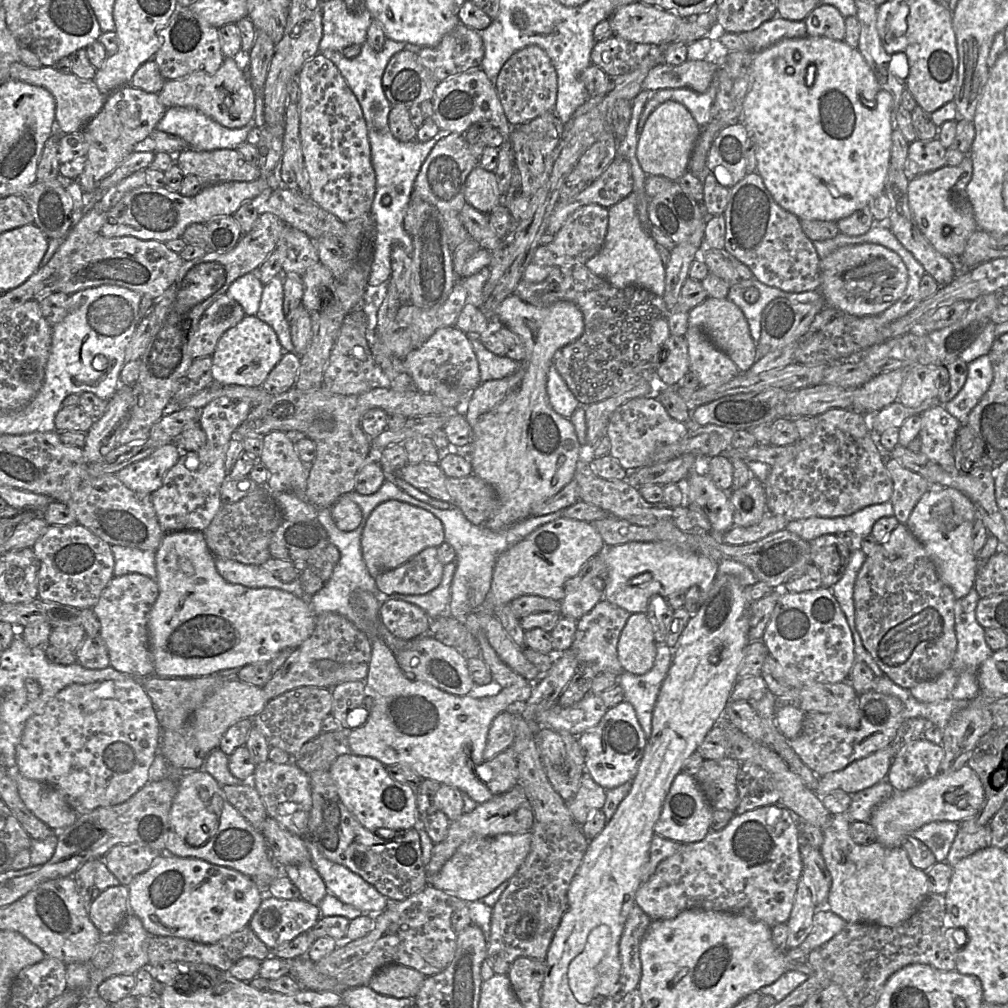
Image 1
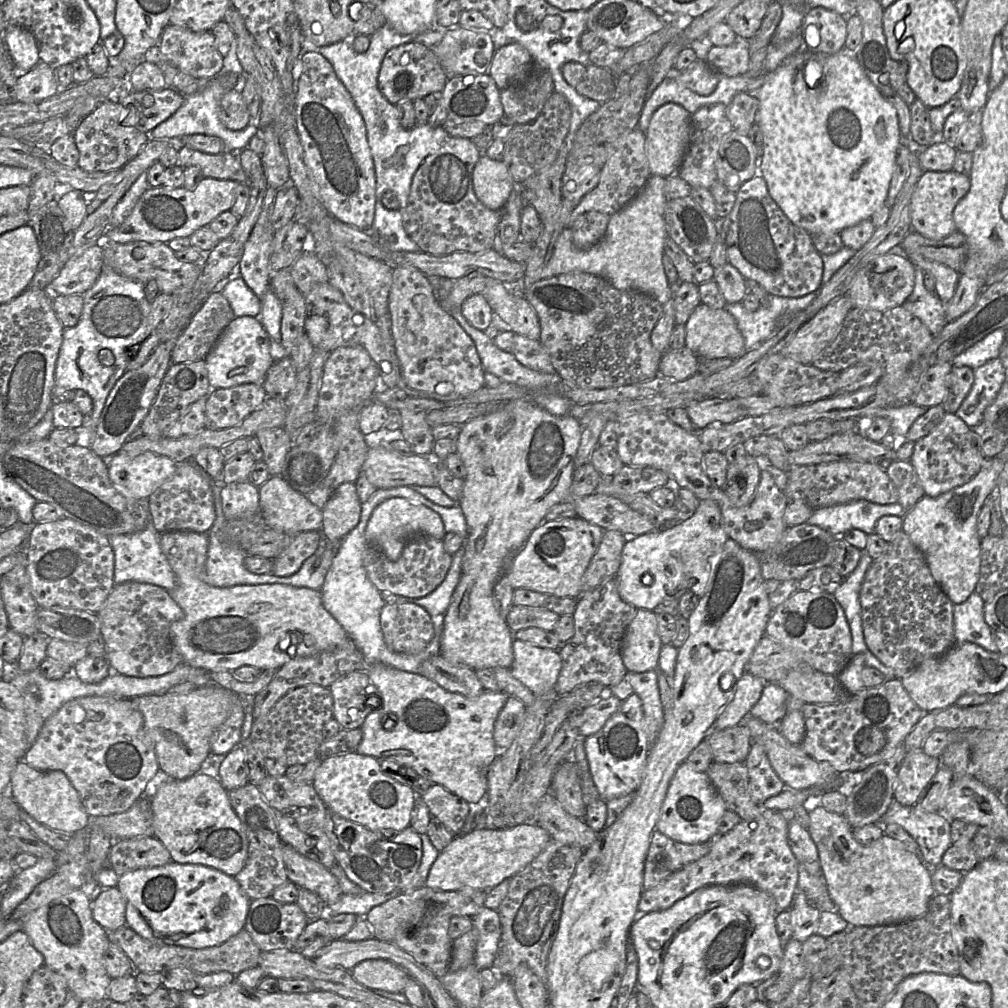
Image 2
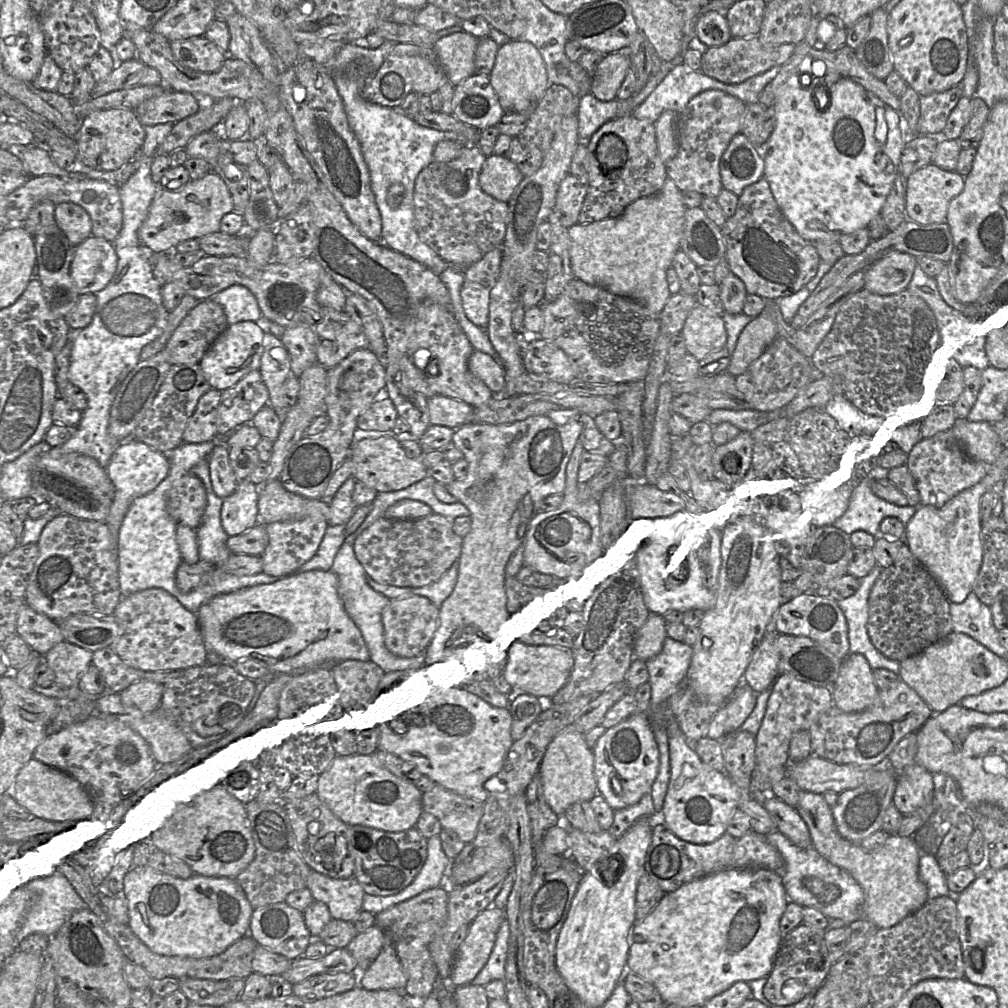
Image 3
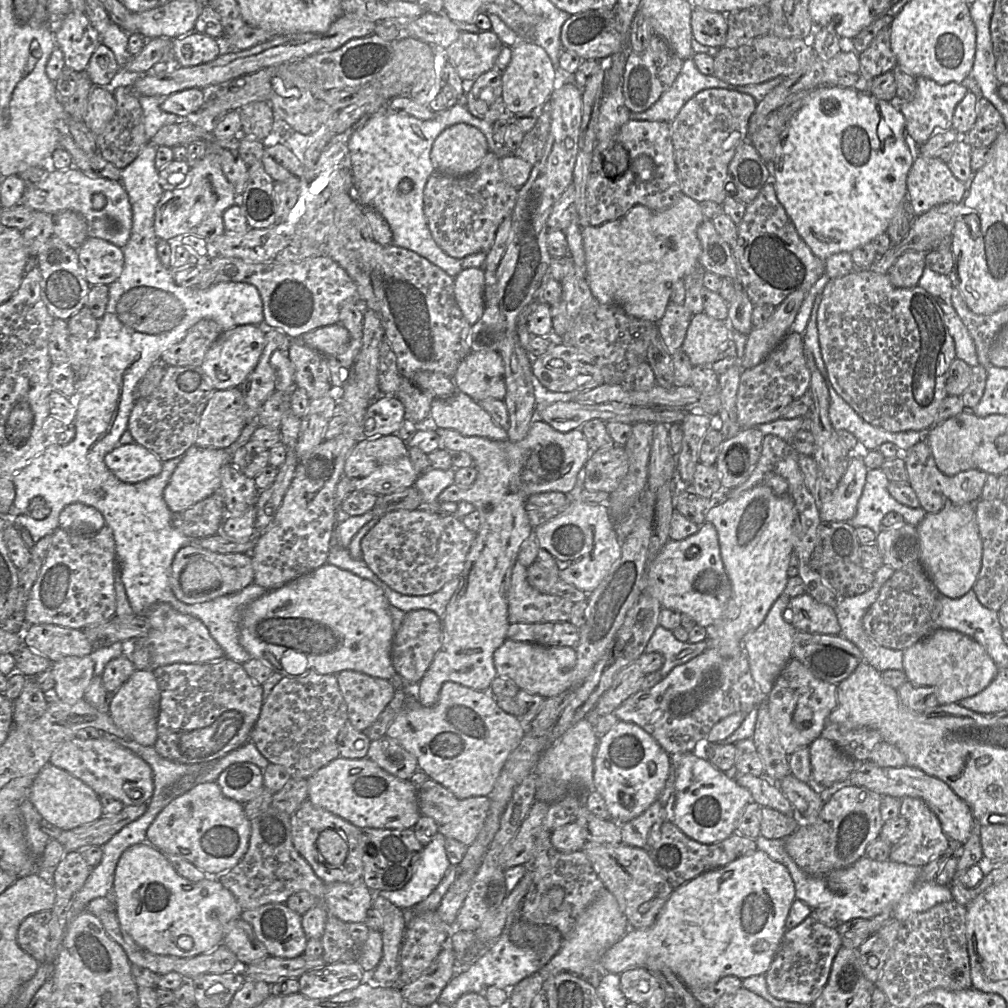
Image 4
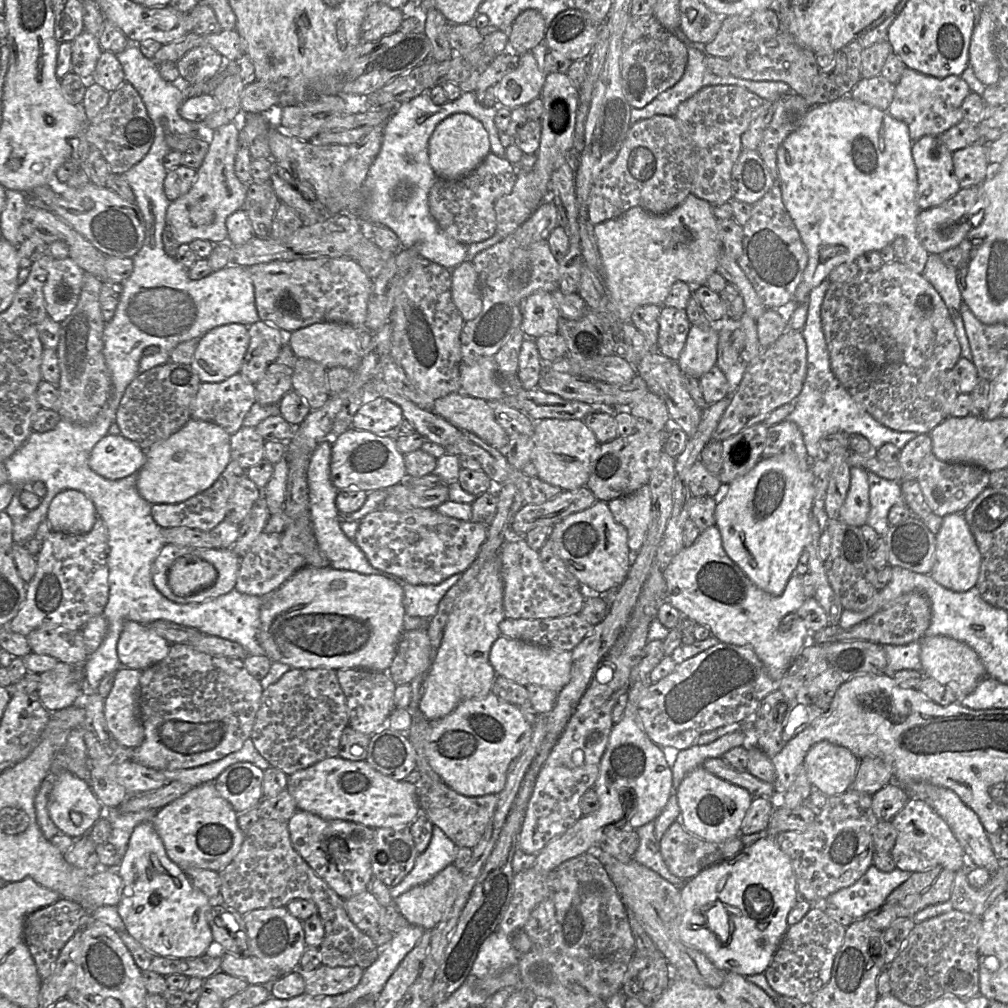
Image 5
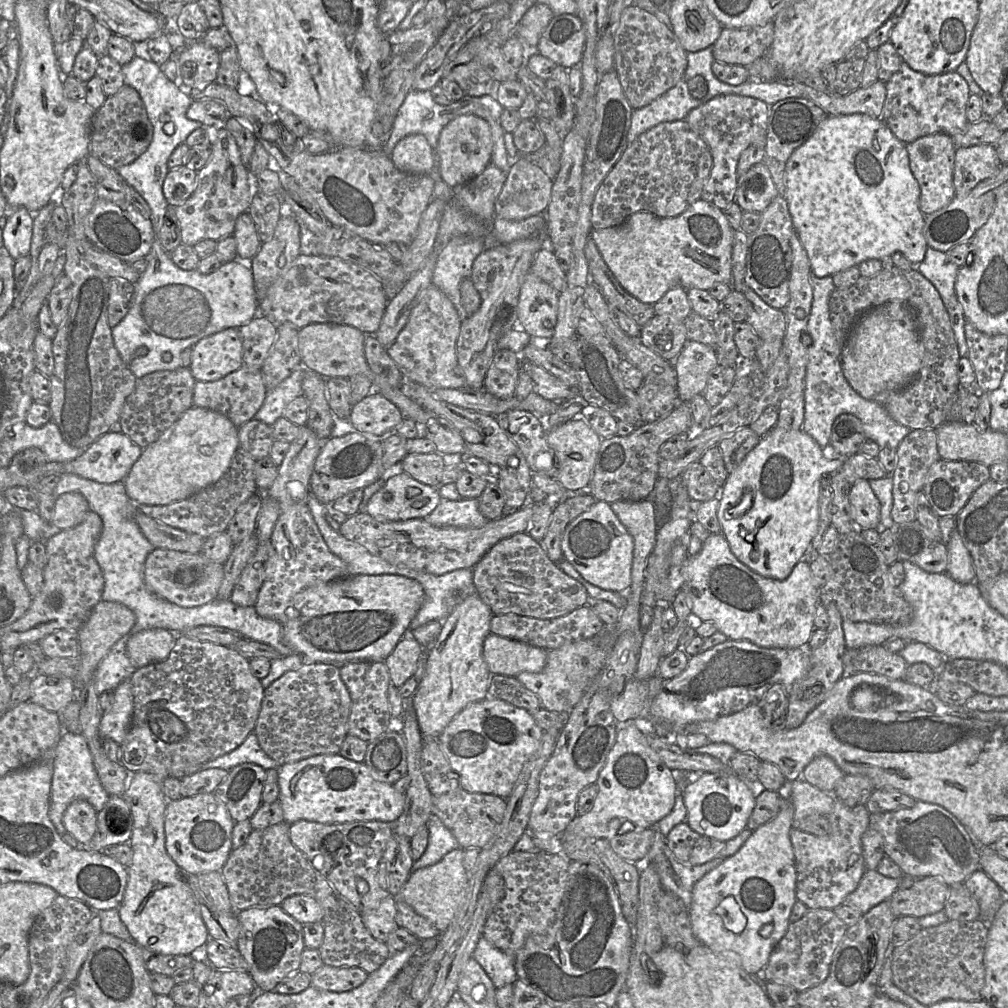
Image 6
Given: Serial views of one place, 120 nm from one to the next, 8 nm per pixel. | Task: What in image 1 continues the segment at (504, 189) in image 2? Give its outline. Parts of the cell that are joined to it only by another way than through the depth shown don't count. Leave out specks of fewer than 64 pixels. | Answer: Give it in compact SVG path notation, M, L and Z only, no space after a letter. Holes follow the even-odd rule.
M479 165L466 179L464 196L466 204L486 215L503 203L495 172L487 171Z

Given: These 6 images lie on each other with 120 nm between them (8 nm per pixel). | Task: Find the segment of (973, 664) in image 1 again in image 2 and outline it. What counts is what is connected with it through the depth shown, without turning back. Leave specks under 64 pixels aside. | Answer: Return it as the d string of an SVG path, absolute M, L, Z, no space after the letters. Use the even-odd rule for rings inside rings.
M975 592L966 601L953 606L956 643L970 642L990 652L998 652L993 630L984 620L985 601Z

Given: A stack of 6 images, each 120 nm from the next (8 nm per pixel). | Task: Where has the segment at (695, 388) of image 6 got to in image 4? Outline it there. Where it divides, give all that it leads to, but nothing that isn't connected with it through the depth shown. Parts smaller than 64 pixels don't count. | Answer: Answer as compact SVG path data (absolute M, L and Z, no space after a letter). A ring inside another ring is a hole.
M704 311L692 316L681 349L693 366L711 365L730 338L729 322L712 318Z

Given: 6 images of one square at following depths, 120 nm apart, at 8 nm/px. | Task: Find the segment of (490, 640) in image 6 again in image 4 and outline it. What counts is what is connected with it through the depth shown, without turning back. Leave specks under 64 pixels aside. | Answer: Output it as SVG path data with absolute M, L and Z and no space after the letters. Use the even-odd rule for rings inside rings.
M509 638L494 652L493 659L498 676L511 680L519 689L545 699L557 696L571 687L577 662L574 647L544 646Z

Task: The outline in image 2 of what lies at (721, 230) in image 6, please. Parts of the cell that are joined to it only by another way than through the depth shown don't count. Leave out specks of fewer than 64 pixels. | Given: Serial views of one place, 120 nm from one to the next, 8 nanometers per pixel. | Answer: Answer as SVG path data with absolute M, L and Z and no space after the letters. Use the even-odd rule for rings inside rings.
M651 175L639 193L620 211L610 216L605 235L588 249L575 247L571 228L564 228L538 281L581 271L606 279L616 289L642 291L653 296L661 305L666 303L673 288L667 280L662 262L664 243L668 236L664 221L664 210L668 202L664 193L665 180L666 177Z

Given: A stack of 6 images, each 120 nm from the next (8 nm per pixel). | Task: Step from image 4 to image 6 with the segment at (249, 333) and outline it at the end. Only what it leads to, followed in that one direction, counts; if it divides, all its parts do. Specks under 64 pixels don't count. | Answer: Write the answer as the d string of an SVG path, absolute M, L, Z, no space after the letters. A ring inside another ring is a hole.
M226 328L192 346L188 368L196 381L216 381L242 366L242 352L238 329Z

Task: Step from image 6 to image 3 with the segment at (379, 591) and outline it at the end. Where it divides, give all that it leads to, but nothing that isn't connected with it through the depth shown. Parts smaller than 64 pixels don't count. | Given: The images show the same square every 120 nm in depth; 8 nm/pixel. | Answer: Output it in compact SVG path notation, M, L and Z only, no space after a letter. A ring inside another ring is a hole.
M333 571L295 572L269 585L217 595L202 605L196 616L208 652L219 655L227 664L258 659L267 664L273 675L278 675L294 670L314 670L329 660L338 663L370 661L362 634L344 608L338 577Z

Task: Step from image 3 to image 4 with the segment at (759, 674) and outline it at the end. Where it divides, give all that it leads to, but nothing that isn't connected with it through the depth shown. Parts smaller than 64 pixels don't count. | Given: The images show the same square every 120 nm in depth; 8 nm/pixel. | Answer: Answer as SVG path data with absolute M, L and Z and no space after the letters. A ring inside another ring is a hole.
M783 593L775 601L762 624L742 639L742 650L748 658L752 677L765 695L772 690L775 680L792 658L793 640L797 630L784 619L790 599Z

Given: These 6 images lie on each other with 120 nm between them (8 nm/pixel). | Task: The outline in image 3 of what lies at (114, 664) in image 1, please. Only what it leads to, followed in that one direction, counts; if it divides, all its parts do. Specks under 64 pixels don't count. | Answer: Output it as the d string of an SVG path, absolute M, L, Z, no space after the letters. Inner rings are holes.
M149 588L123 596L113 615L123 626L123 633L113 649L128 666L146 671L177 671L208 664L208 650L204 643L196 613L186 609L174 596L161 588Z

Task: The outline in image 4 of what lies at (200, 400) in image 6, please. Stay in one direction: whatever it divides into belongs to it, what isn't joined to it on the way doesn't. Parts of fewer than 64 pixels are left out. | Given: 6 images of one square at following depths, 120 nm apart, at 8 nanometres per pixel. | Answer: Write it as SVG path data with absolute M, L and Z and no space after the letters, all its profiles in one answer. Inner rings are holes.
M241 389L213 390L201 414L194 445L225 449L238 439L245 423Z

